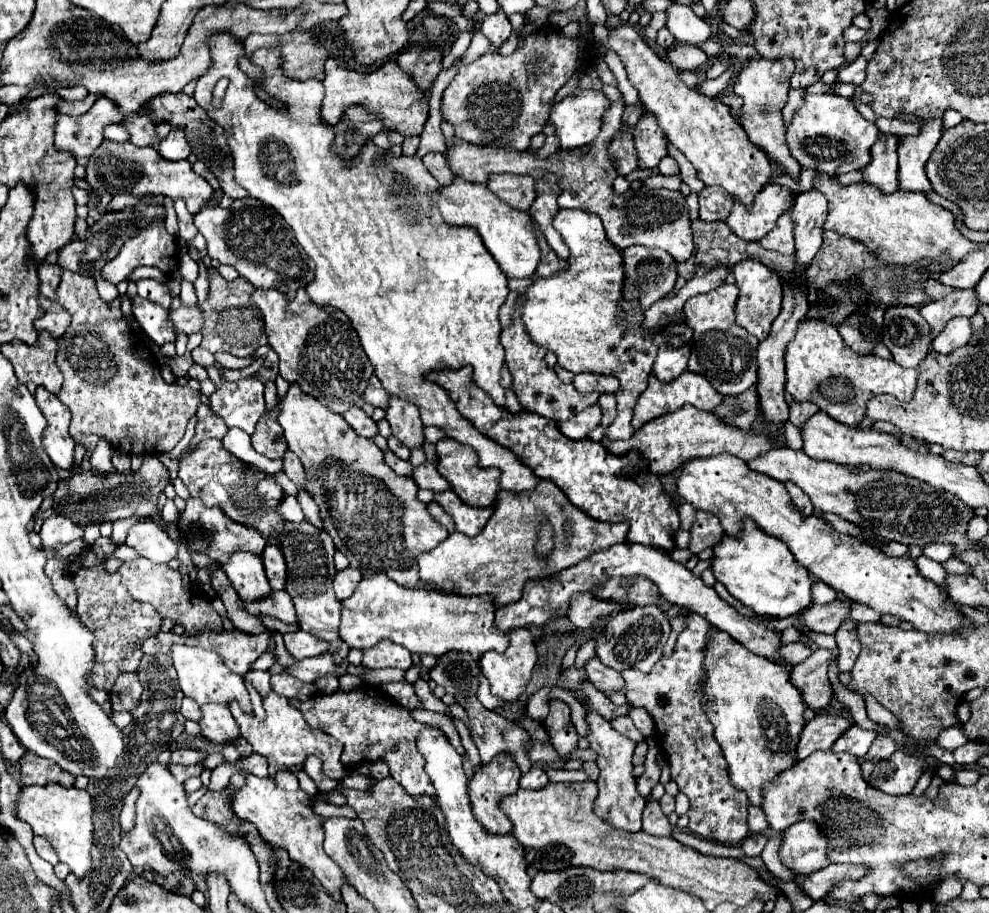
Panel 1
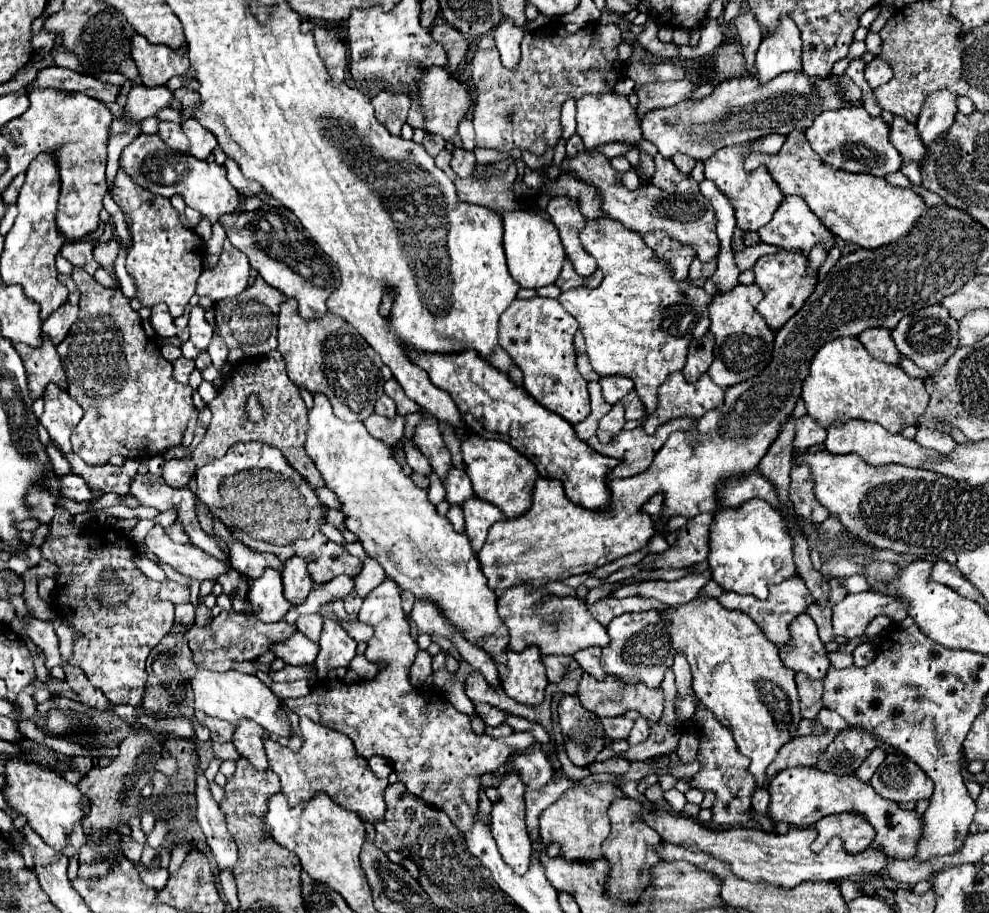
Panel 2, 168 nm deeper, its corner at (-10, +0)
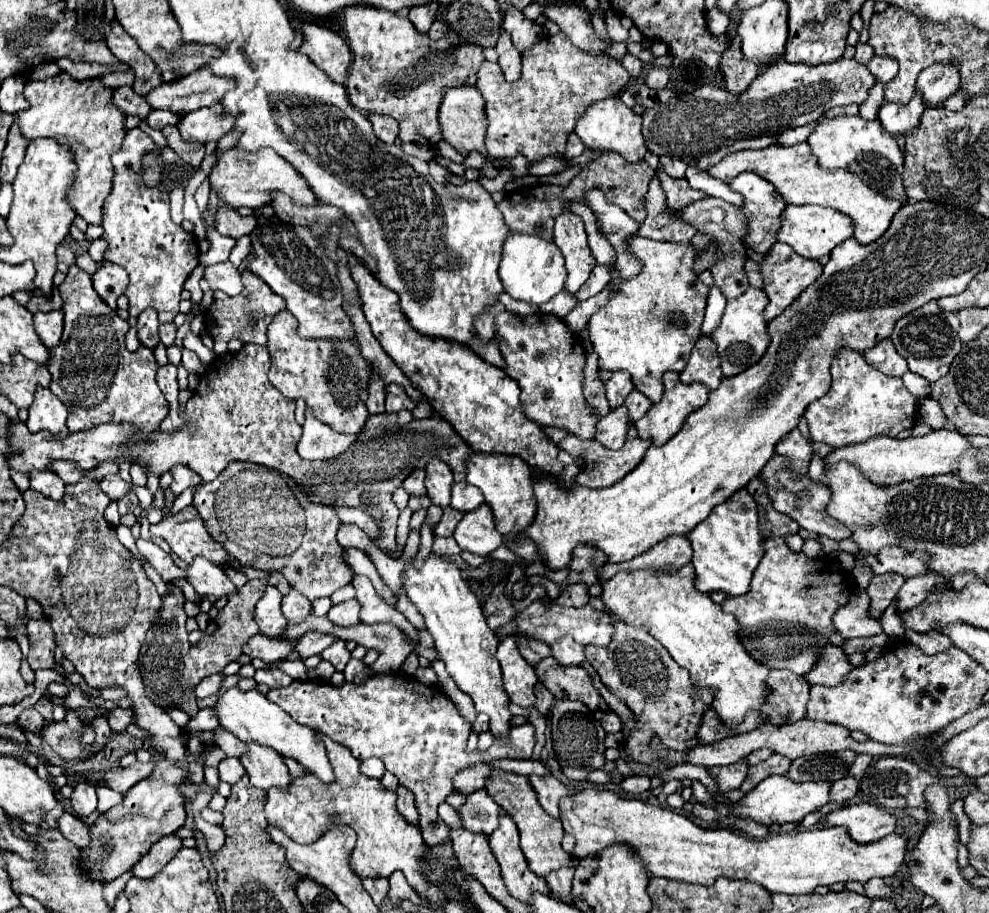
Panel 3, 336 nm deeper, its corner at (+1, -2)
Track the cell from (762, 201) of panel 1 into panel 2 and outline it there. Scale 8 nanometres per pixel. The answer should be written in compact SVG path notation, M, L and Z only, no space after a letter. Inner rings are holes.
M786 196L784 202L780 204L780 208L776 210L772 222L766 224L762 230L758 230L758 234L760 234L762 242L766 242L766 244L786 248L786 250L802 250L804 254L808 254L818 244L822 244L826 248L826 252L836 246L836 236L822 224L822 220L818 216L814 216L814 212L810 212L808 204L800 196Z

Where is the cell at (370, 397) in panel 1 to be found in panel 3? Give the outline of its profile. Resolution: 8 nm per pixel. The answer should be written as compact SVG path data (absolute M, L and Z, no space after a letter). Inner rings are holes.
M389 384L385 388L385 412L399 412L399 410L413 410L415 402L403 394L403 388L397 384Z

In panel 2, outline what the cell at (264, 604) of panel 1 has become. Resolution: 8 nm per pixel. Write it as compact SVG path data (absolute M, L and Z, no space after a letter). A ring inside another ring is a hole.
M320 614L300 616L296 624L298 624L298 630L300 630L306 638L318 642L318 636L322 634L322 616L320 616Z

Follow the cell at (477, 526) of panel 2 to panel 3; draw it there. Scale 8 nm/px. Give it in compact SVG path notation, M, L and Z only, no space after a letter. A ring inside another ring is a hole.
M487 504L465 512L455 528L453 538L461 550L467 550L475 556L489 556L489 552L503 544L503 536L497 532L491 508Z

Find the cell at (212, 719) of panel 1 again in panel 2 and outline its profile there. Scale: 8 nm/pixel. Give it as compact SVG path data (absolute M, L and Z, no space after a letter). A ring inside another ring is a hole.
M242 720L242 722L236 724L234 746L258 770L268 770L268 758L266 758L266 750L264 750L264 736L268 738L270 734L262 726L258 726L250 720Z

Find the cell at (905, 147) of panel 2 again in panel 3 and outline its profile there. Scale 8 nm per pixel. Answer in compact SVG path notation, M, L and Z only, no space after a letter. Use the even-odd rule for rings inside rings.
M915 92L915 98L907 106L895 106L895 102L885 102L879 110L879 122L883 130L891 136L907 136L909 132L919 126L923 114L923 102L919 102L919 92Z

